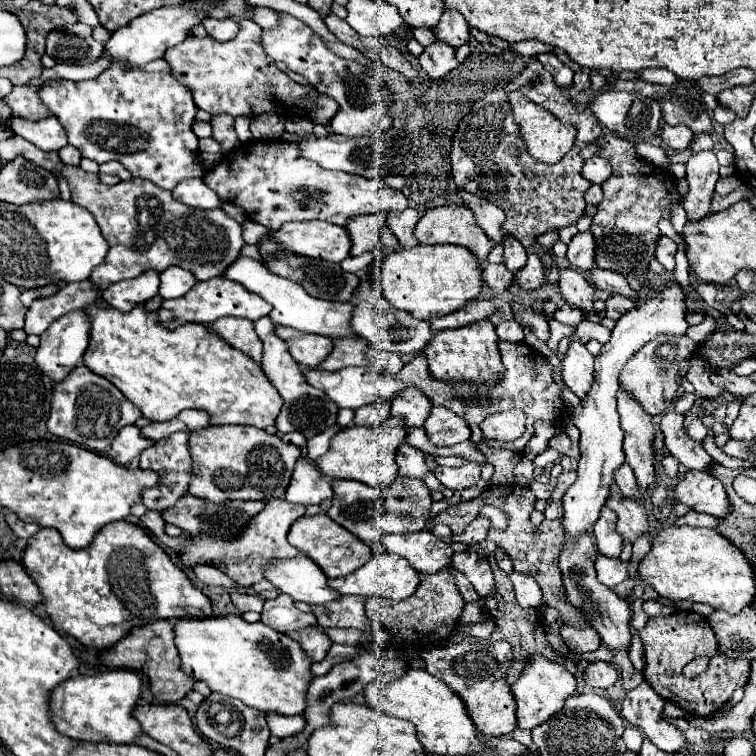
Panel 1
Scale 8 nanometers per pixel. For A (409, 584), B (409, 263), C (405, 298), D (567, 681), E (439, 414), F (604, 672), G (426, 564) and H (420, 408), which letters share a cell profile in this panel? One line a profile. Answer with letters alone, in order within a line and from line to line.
A
B C
D
E
F
G
H

